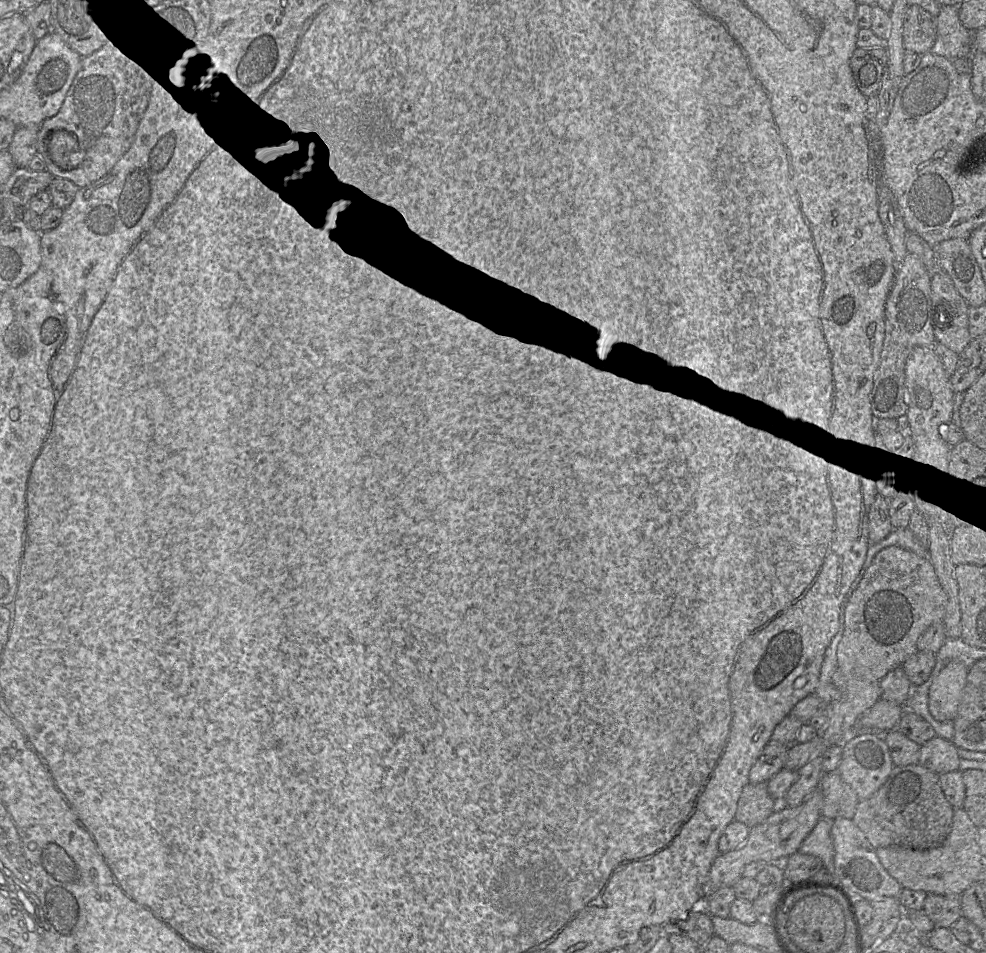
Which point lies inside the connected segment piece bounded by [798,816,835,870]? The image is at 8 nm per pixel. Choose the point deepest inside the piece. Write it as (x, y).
(819, 842)

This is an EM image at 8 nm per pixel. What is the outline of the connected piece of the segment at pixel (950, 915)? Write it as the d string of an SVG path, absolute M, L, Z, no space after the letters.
M928 893L923 910L936 926L951 928L963 917L961 895Z

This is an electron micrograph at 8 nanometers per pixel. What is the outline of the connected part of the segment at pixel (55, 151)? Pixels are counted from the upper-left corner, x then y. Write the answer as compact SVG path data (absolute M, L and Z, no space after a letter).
M67 130L52 132L48 148L53 161L65 170L76 168L85 158L85 151L80 147L76 135Z

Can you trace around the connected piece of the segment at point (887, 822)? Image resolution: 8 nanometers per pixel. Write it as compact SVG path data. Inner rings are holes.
M924 759L896 764L886 782L871 797L860 800L853 821L876 849L903 845L926 850L946 840L956 805L947 792L942 771Z

